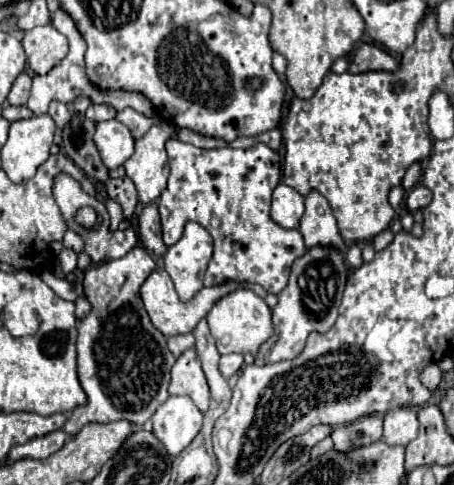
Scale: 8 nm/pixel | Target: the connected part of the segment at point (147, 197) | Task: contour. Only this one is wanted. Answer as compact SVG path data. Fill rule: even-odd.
M163 121L161 125L153 125L141 139L135 141L135 153L123 165L127 177L137 189L137 215L145 205L155 201L167 185L169 167L165 141L169 137L175 137L175 127L171 123Z

